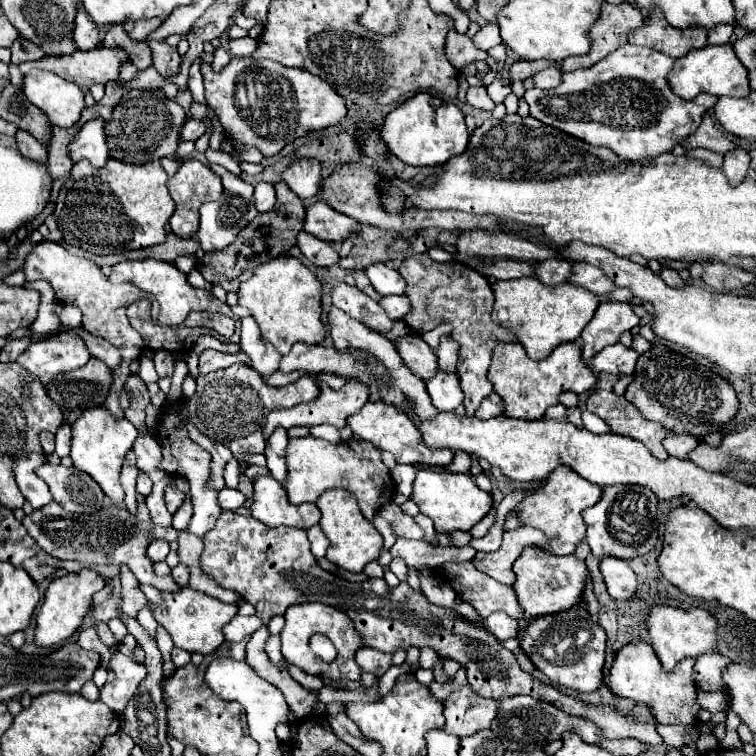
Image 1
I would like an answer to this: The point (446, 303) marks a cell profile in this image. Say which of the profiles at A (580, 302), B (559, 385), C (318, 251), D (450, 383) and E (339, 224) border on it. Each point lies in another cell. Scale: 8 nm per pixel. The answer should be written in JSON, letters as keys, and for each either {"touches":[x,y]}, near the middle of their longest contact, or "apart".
{"A":{"touches":[495,321]},"B":{"touches":[491,359]},"C":"apart","D":{"touches":[461,388]},"E":"apart"}

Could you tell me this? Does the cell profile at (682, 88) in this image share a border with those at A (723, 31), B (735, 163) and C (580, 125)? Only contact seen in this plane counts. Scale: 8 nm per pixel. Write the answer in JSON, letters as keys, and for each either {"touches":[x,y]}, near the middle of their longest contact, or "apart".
{"A":{"touches":[717,44]},"B":"apart","C":{"touches":[680,96]}}

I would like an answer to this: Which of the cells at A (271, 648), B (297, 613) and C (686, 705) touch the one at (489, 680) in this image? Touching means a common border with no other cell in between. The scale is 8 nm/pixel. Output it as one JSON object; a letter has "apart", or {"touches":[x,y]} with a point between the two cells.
{"A":{"touches":[269,658]},"B":{"touches":[335,608]},"C":{"touches":[650,709]}}

